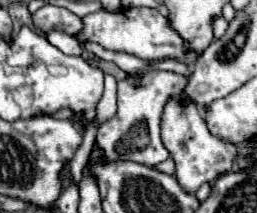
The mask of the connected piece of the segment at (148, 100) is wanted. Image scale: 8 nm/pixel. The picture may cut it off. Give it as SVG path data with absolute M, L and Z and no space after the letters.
M144 72L140 76L126 76L118 82L118 112L112 120L98 128L94 150L100 150L100 160L132 160L144 166L156 166L170 158L170 152L160 140L160 116L170 96L180 94L188 80L174 72Z

